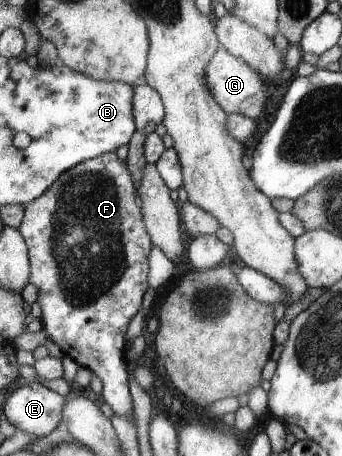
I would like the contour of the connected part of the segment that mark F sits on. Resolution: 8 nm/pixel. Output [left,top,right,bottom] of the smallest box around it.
[18,151,154,421]

